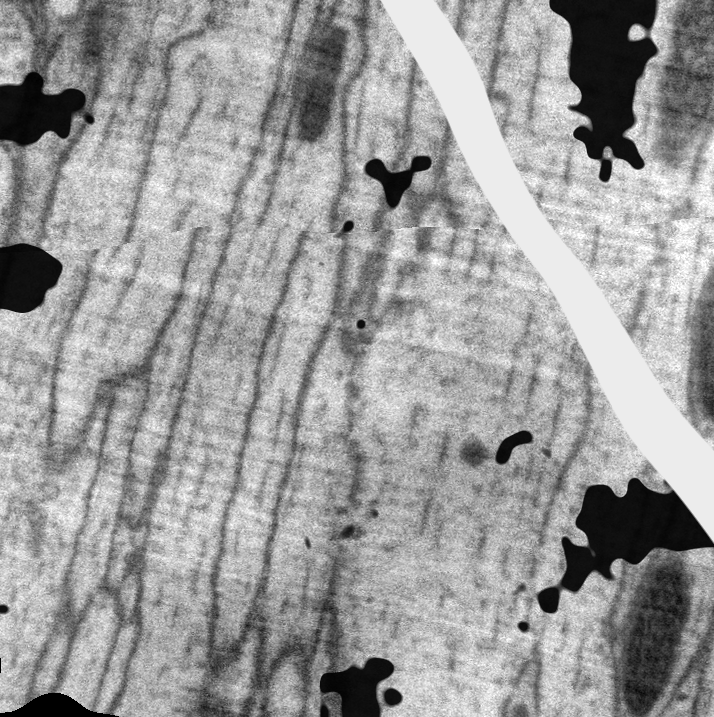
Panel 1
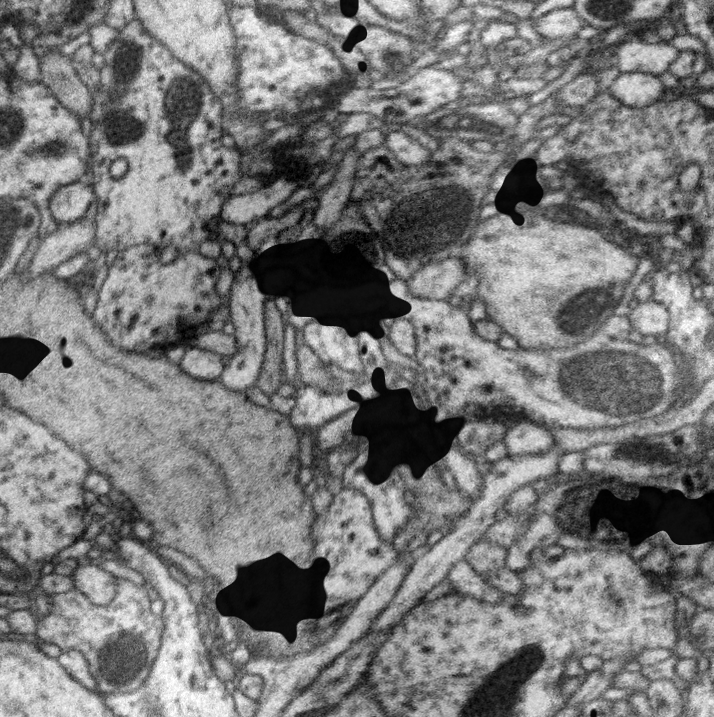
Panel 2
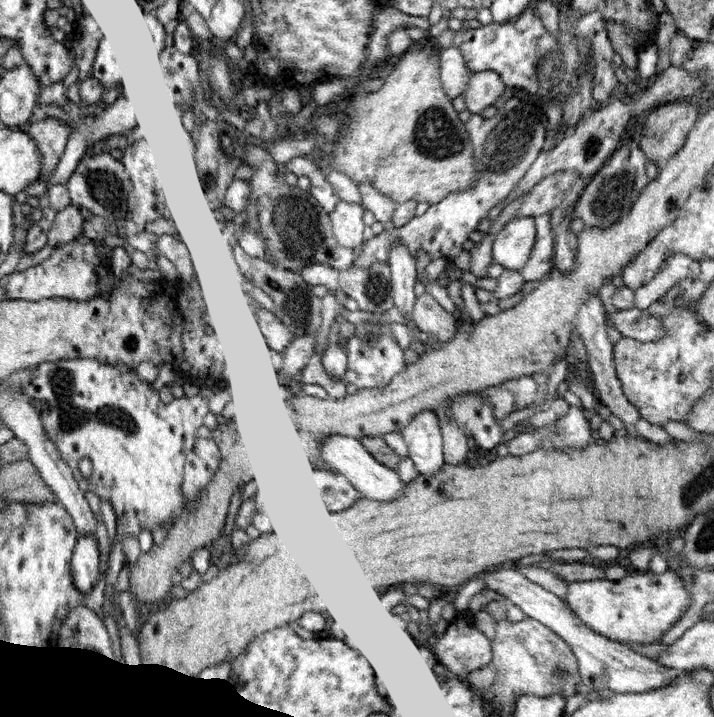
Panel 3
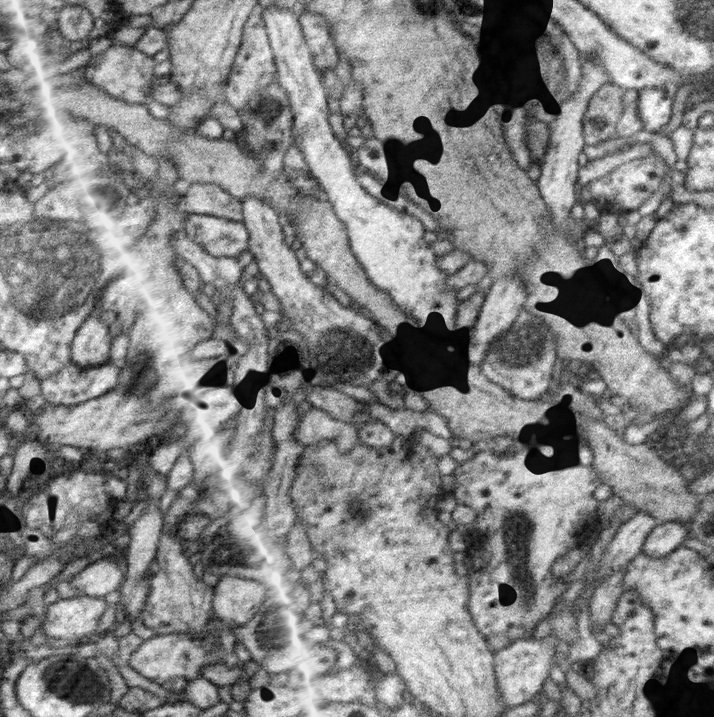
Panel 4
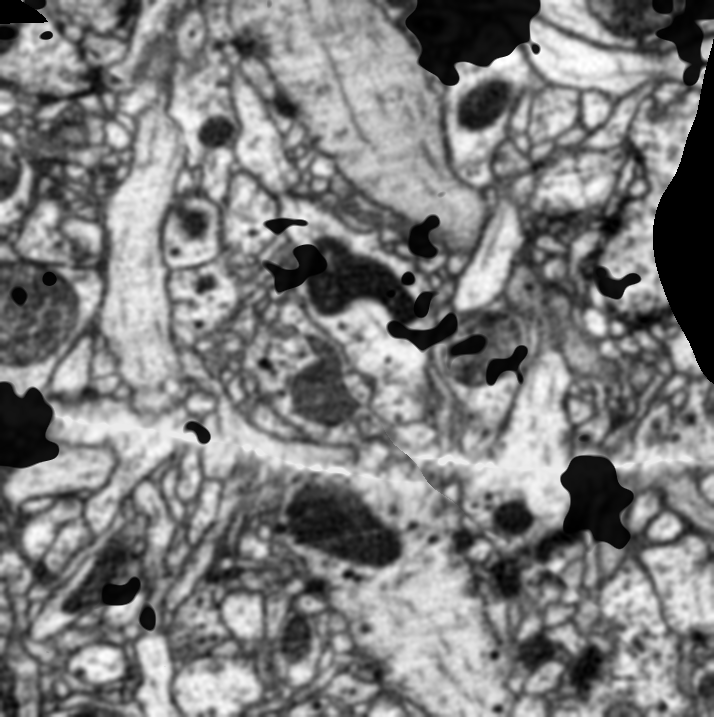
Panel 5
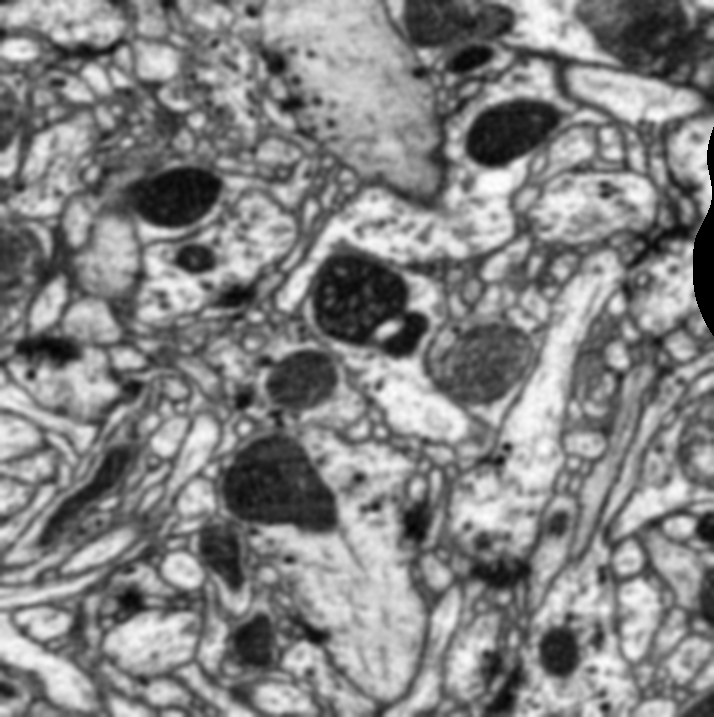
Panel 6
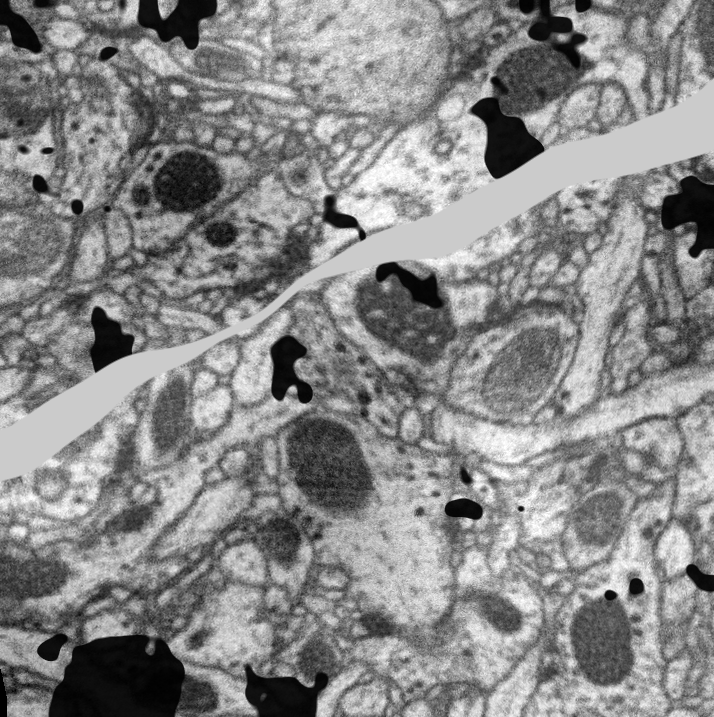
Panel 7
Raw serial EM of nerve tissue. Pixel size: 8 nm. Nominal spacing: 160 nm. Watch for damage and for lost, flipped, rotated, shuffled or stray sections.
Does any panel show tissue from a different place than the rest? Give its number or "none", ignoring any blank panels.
1

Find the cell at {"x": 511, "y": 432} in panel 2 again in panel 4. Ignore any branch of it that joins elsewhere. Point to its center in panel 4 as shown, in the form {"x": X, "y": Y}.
{"x": 221, "y": 237}

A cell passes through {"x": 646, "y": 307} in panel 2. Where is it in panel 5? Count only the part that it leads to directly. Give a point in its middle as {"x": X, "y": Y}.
{"x": 72, "y": 379}

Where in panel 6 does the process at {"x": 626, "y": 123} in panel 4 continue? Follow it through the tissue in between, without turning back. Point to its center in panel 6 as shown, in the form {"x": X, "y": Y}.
{"x": 576, "y": 145}

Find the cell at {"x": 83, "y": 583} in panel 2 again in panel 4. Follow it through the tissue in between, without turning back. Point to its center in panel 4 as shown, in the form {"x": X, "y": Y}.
{"x": 625, "y": 189}

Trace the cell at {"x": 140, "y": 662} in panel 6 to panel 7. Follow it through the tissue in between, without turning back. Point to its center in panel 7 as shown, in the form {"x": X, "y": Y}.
{"x": 227, "y": 629}

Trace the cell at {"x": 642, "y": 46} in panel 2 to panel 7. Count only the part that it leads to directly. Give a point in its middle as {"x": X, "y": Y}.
{"x": 111, "y": 630}

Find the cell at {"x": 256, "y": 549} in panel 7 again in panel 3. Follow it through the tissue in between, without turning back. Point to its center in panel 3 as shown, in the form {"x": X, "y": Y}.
{"x": 145, "y": 165}

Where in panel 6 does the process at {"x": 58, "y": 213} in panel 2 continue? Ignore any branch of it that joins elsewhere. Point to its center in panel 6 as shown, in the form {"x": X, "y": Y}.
{"x": 629, "y": 558}

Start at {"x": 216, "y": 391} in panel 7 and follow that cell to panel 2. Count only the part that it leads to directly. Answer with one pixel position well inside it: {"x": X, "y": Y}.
{"x": 435, "y": 279}

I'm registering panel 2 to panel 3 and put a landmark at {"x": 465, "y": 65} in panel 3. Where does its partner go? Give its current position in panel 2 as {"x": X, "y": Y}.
{"x": 662, "y": 299}

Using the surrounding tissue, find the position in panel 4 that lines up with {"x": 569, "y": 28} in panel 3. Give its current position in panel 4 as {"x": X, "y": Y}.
{"x": 5, "y": 280}

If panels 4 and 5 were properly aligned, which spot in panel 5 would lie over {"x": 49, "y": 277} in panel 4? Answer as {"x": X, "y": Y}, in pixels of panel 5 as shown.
{"x": 23, "y": 324}

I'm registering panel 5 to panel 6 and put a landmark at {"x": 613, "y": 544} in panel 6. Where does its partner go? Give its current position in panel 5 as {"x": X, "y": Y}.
{"x": 655, "y": 506}

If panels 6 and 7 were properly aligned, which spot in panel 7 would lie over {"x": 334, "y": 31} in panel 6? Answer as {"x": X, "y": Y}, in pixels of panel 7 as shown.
{"x": 350, "y": 0}

